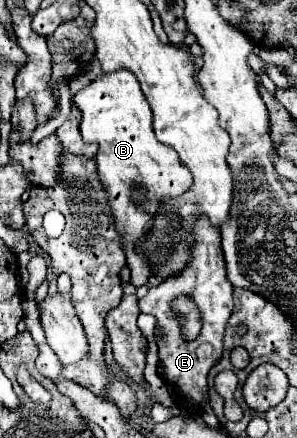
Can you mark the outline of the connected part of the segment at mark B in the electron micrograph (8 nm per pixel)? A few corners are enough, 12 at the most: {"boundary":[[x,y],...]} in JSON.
{"boundary":[[128,70],[72,98],[98,142],[130,282],[152,268],[136,244],[160,204],[192,188]]}

